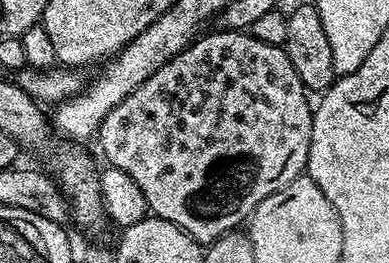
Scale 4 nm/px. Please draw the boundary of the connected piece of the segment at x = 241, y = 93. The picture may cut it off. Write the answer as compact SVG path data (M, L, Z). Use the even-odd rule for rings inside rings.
M213 29L210 35L204 35L194 39L174 59L164 63L155 73L151 73L151 77L147 77L147 81L143 81L143 85L139 85L135 93L119 101L119 105L115 105L115 109L111 109L107 117L103 117L101 127L95 136L95 143L101 146L101 151L105 154L104 162L108 166L123 169L123 173L130 175L139 184L143 197L147 197L149 210L156 218L171 221L176 227L183 229L190 237L196 239L198 243L208 245L221 235L240 228L253 214L259 201L263 201L263 197L271 197L271 193L283 189L283 185L295 181L298 175L306 170L309 162L314 108L311 103L309 107L308 97L310 96L307 94L303 81L299 79L295 66L291 65L284 46L267 45L267 41L259 41L252 33L245 31Z

